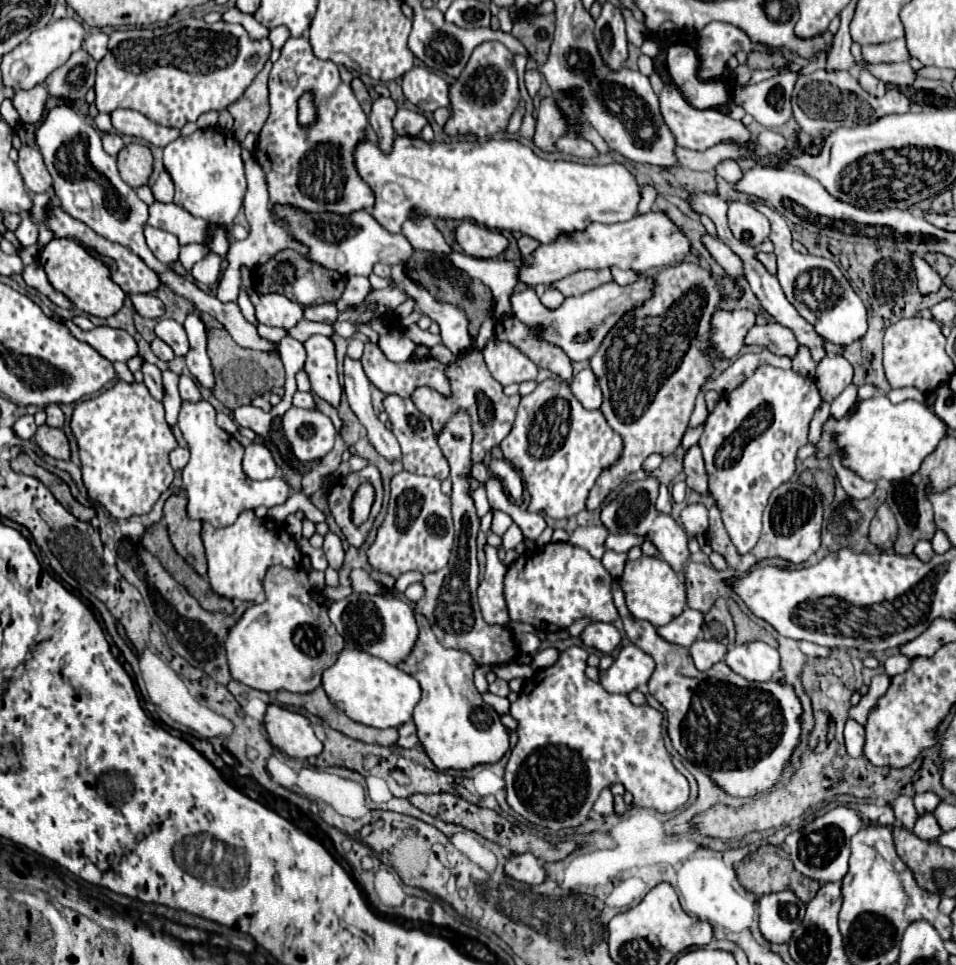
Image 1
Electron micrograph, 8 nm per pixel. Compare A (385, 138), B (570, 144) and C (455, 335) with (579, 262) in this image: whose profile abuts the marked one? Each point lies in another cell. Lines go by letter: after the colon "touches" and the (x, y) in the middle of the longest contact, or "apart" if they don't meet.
A: apart
B: apart
C: apart

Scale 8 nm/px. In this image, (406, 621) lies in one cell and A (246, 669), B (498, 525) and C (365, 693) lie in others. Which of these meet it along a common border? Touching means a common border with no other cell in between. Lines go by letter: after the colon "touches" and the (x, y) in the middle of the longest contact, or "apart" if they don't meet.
A: touches (335, 626)
B: apart
C: touches (372, 655)

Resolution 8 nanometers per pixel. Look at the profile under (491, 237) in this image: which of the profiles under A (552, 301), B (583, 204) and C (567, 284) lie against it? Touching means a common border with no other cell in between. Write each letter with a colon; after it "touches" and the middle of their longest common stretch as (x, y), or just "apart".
A: apart
B: touches (480, 223)
C: apart

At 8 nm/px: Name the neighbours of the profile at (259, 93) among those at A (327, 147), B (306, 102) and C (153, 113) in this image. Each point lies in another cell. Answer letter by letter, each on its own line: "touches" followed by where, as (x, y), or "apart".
A: touches (268, 99)
B: apart
C: touches (247, 85)

